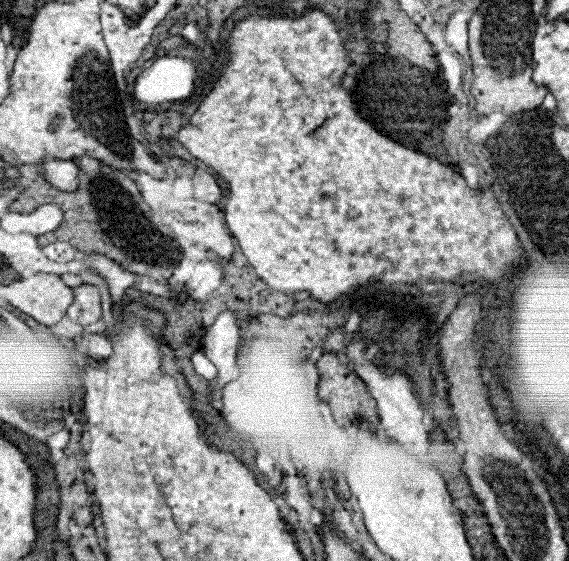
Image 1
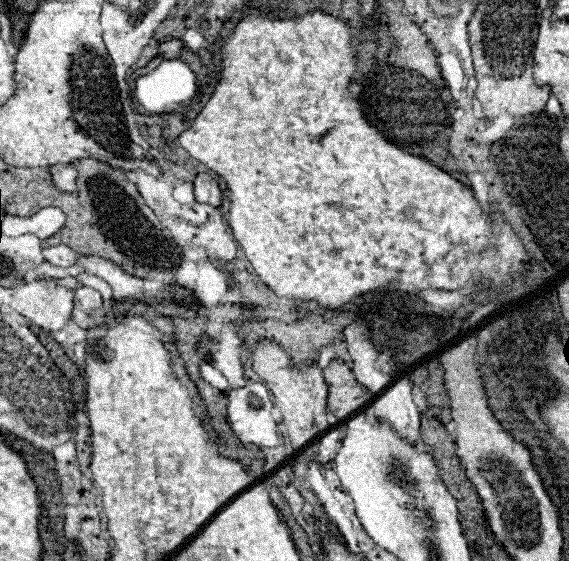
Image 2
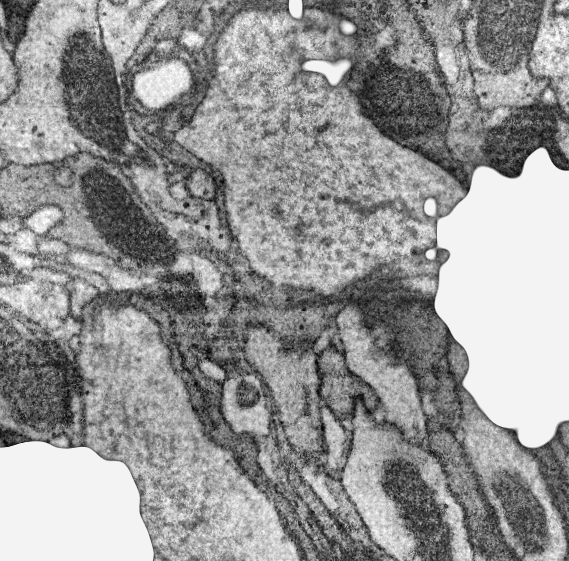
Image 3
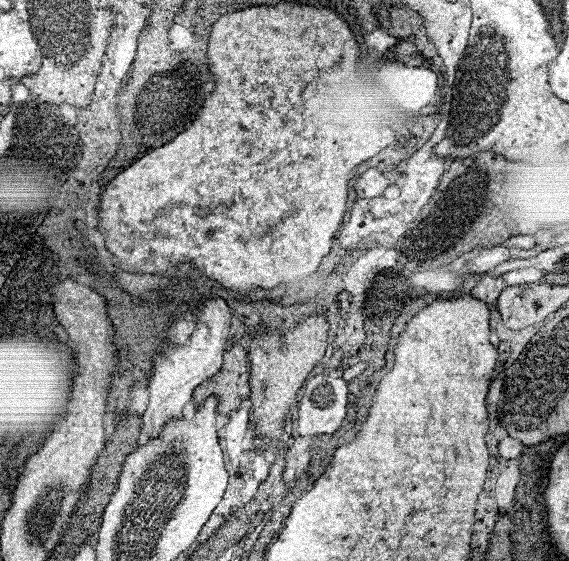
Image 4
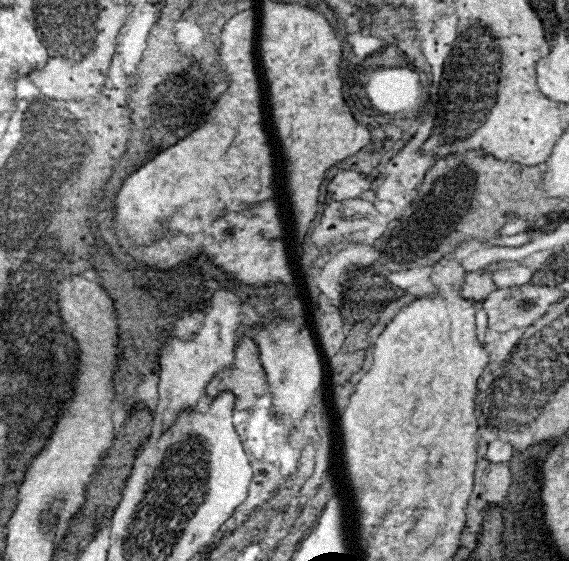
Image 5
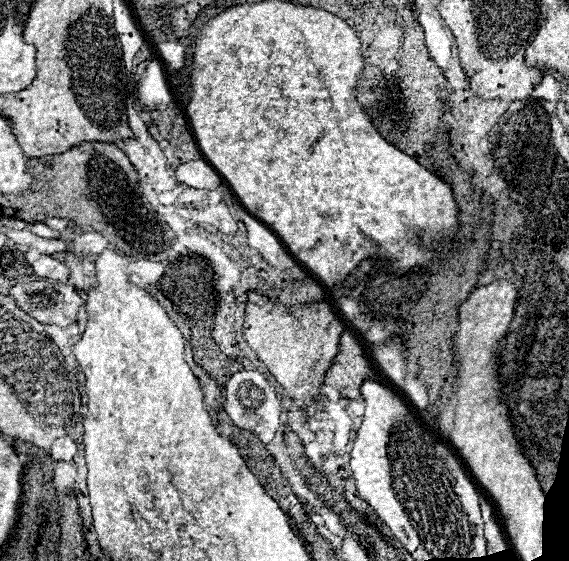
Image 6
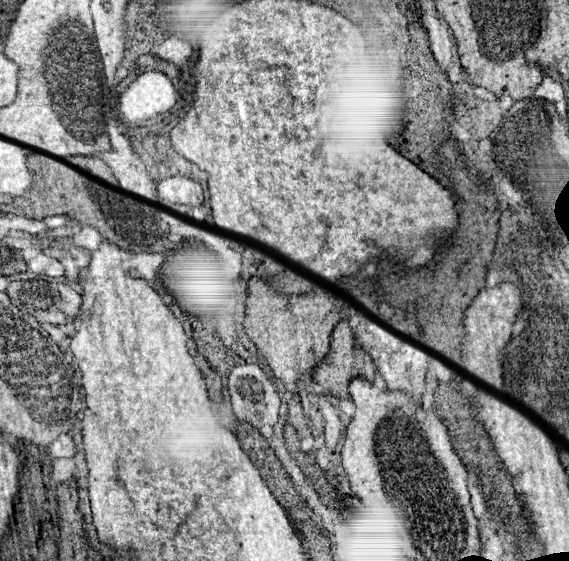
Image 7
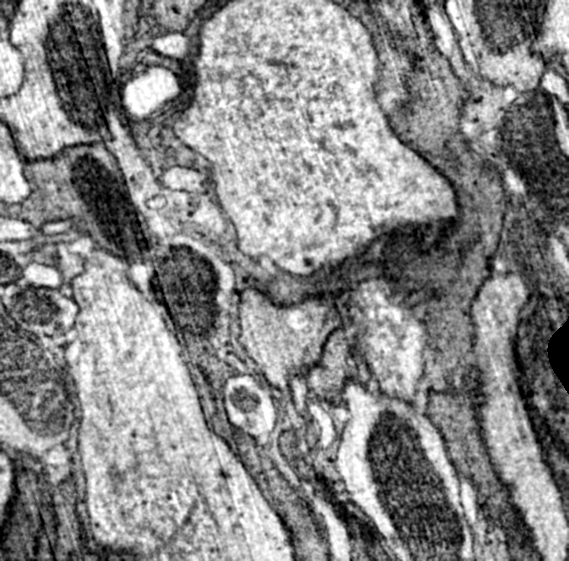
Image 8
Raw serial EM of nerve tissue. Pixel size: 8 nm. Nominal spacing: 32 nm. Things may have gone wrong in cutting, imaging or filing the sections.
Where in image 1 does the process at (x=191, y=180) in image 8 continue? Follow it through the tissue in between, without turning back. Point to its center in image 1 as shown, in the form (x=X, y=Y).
(x=205, y=189)

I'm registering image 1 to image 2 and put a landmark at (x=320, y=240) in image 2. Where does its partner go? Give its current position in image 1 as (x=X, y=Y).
(x=314, y=232)

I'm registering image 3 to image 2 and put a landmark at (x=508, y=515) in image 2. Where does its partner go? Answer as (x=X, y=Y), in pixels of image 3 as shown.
(x=514, y=524)

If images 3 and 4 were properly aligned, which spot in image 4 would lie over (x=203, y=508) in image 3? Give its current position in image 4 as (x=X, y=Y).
(x=365, y=508)

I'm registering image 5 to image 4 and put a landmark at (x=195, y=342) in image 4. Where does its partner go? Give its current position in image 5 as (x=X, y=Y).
(x=205, y=341)

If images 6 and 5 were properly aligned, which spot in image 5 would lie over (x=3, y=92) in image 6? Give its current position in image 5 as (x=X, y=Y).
(x=567, y=100)

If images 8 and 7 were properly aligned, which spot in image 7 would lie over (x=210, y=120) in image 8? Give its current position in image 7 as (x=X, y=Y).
(x=206, y=127)

